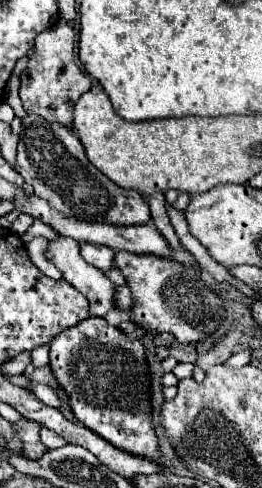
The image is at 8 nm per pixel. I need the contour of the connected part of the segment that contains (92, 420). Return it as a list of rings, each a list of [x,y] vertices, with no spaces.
[[[91,316],[51,338],[49,360],[55,380],[69,398],[73,416],[85,428],[127,454],[159,464],[159,438],[151,424],[151,372],[139,338],[129,340],[105,318]]]

